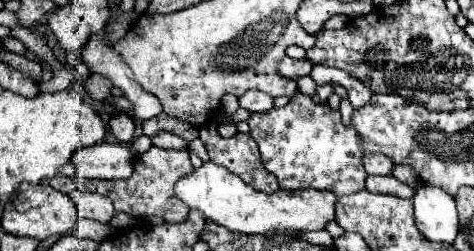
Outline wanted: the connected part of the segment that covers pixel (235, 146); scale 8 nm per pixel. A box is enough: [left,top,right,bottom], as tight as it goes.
[199,123,279,193]

